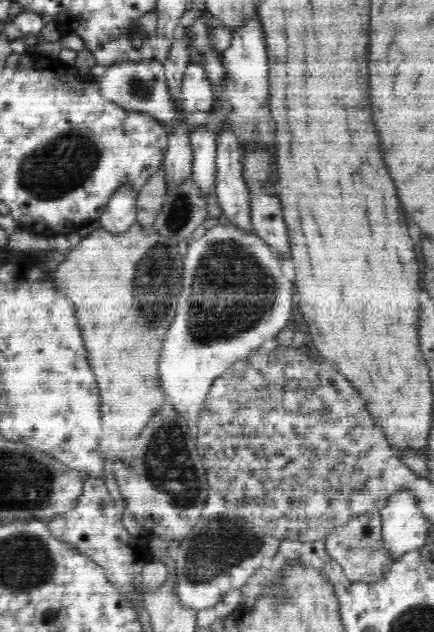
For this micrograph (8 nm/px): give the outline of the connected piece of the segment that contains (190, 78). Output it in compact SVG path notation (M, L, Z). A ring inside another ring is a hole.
M197 61L189 62L184 69L181 84L180 98L187 113L211 110L215 88L201 64Z

